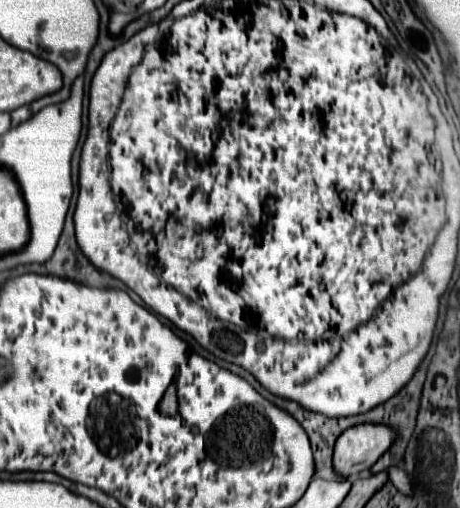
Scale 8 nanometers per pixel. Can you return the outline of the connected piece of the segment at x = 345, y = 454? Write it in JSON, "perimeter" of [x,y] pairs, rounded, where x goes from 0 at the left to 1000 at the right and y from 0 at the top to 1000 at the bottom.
{"perimeter":[[[774,835],[757,843],[730,870],[726,882],[726,921],[743,937],[778,937],[778,929],[800,925],[848,878],[861,870],[865,850],[839,835]]]}

